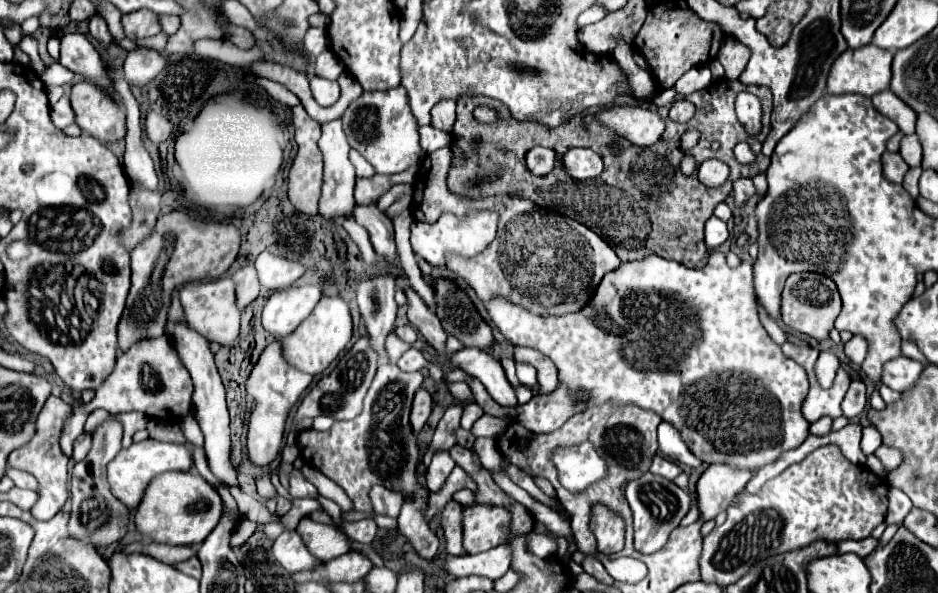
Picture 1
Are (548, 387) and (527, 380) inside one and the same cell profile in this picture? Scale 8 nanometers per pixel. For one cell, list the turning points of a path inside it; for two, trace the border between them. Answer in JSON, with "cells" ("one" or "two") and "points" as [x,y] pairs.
{"cells":"two","points":[[515,361],[527,362],[532,364],[532,366],[536,368],[537,387],[535,390]]}

